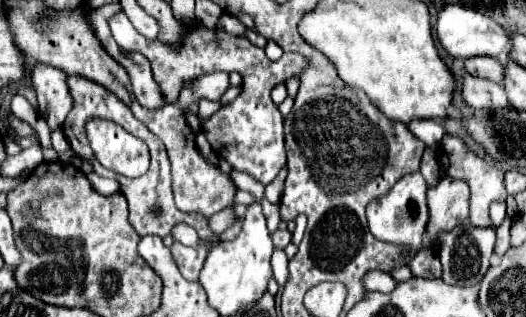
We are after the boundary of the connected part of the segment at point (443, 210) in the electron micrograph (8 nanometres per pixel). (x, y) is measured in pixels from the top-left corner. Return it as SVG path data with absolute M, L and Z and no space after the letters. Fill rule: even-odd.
M442 178L438 186L428 190L428 208L430 208L430 222L428 222L428 240L426 248L436 246L436 234L440 230L452 230L460 222L468 218L470 206L470 188L464 180Z

